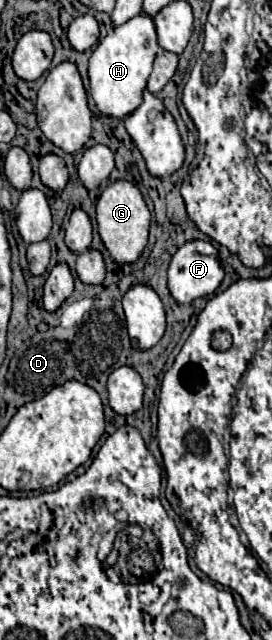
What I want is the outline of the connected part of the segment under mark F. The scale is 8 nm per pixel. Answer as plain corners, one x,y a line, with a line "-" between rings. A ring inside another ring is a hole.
200,239
184,243
174,253
170,267
168,267
168,289
178,303
192,303
198,297
212,295
218,289
222,279
224,279
224,269
218,257
218,249
212,243
200,241

